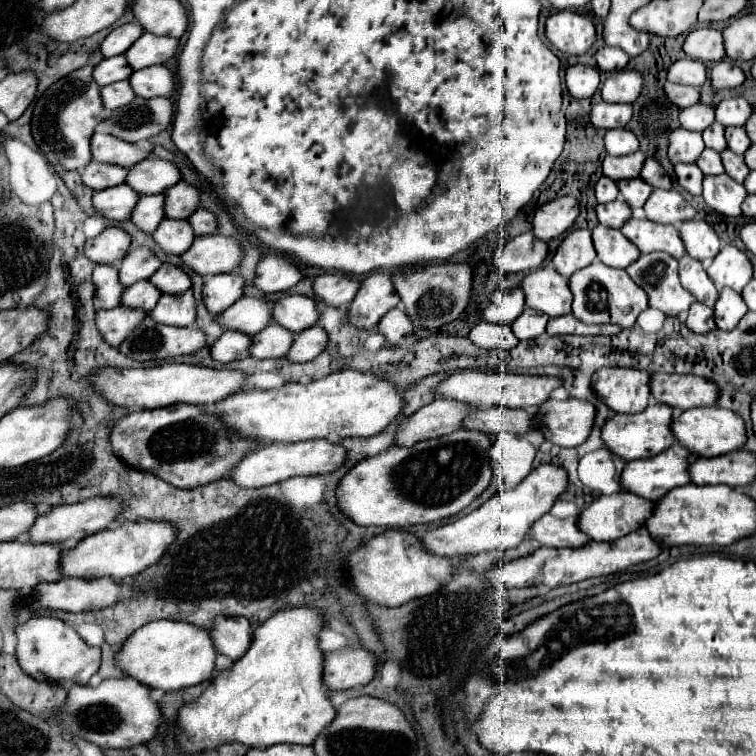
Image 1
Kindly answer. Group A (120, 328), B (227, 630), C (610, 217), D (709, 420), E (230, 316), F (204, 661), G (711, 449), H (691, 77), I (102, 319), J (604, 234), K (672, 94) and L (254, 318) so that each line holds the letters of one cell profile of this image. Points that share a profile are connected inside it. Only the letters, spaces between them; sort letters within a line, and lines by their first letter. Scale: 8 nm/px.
A I
B
C
D G
E L
F
H
J
K

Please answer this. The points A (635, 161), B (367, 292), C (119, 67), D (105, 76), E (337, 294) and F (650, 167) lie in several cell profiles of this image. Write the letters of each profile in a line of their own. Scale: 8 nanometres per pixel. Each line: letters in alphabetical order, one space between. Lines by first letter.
A
B
C D
E
F

